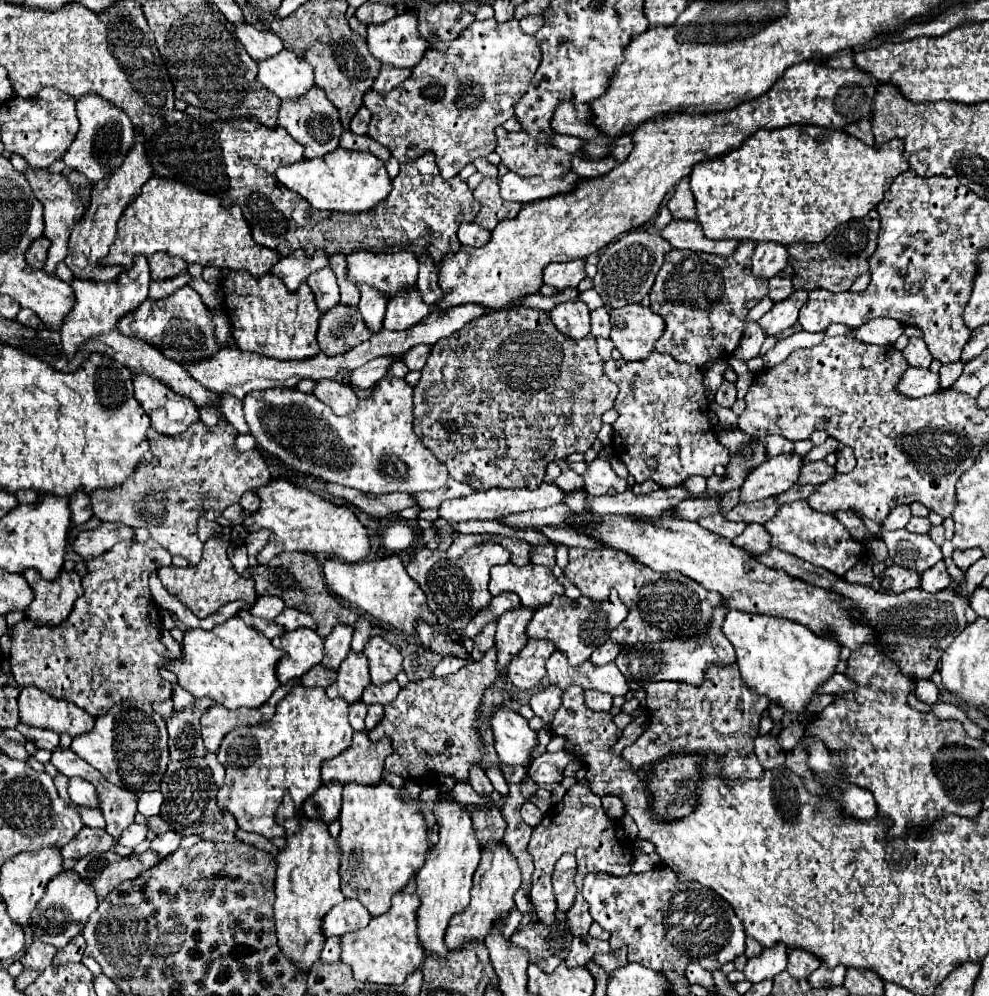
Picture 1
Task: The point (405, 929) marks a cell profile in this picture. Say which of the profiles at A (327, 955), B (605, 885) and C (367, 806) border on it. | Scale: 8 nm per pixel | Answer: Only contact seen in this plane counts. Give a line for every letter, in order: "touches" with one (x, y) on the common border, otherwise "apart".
A: touches (341, 947)
B: apart
C: touches (389, 904)

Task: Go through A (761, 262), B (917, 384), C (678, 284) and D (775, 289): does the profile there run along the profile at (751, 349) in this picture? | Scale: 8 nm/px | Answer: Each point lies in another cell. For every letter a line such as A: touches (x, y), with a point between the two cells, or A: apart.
A: apart
B: apart
C: touches (740, 338)
D: apart

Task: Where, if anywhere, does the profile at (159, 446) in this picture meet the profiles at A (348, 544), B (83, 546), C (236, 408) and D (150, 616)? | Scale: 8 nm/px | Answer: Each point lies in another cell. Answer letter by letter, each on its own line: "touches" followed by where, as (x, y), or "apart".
A: touches (261, 486)
B: touches (120, 523)
C: touches (230, 423)
D: touches (161, 545)

